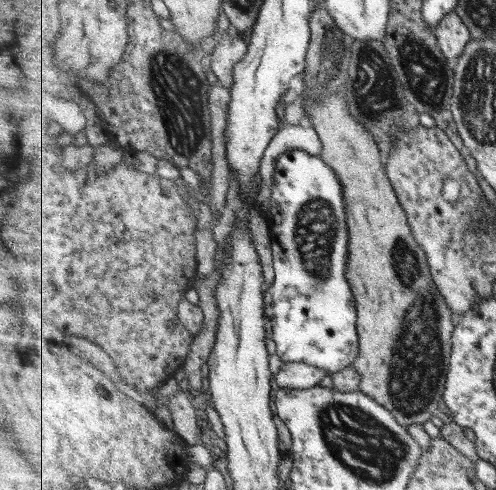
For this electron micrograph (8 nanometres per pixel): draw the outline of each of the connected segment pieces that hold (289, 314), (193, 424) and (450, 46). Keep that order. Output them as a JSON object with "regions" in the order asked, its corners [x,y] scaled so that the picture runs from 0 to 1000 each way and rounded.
{"regions":[[[[579,306],[554,331],[546,420],[534,437],[548,473],[556,571],[534,598],[536,645],[544,649],[556,722],[571,741],[605,739],[643,747],[669,763],[712,747],[726,722],[722,624],[702,569],[706,461],[698,396],[683,357],[645,316],[617,306]]],[[[361,800],[361,804],[341,808],[337,820],[343,831],[341,839],[347,847],[353,886],[361,886],[369,894],[369,902],[377,902],[381,912],[401,906],[403,898],[397,894],[397,886],[403,886],[403,880],[397,878],[401,857],[397,857],[397,841],[393,841],[385,816],[369,800]]],[[[909,24],[889,41],[889,49],[879,57],[879,73],[893,110],[909,129],[921,127],[952,82],[948,55],[933,45],[921,24]]]]}

